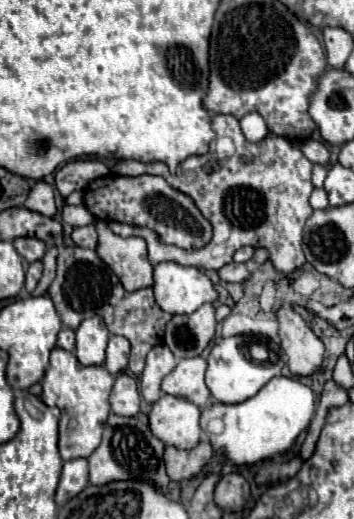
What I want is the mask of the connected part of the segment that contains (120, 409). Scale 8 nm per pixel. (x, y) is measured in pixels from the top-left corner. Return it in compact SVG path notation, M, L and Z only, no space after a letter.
M120 374L110 392L110 406L112 412L120 416L136 416L140 408L140 394L134 376Z

